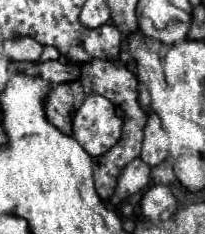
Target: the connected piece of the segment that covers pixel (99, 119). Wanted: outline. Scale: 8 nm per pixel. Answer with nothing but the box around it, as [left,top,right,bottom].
[71,94,123,156]

